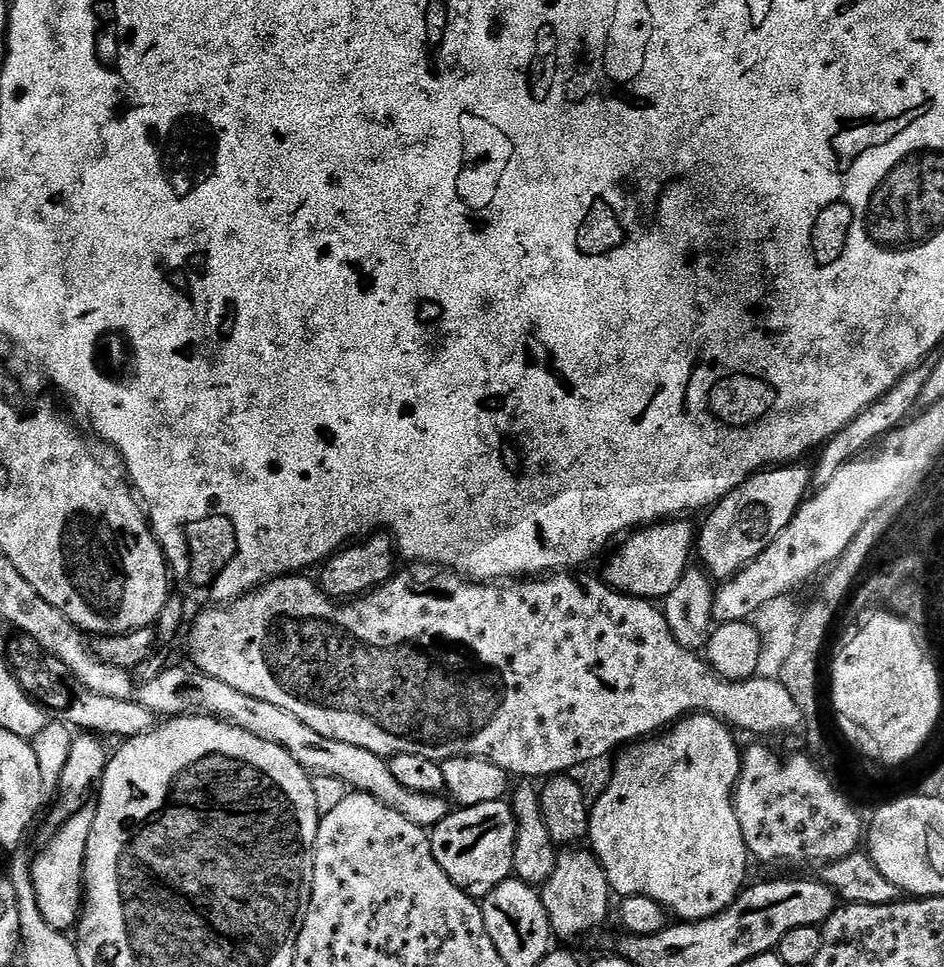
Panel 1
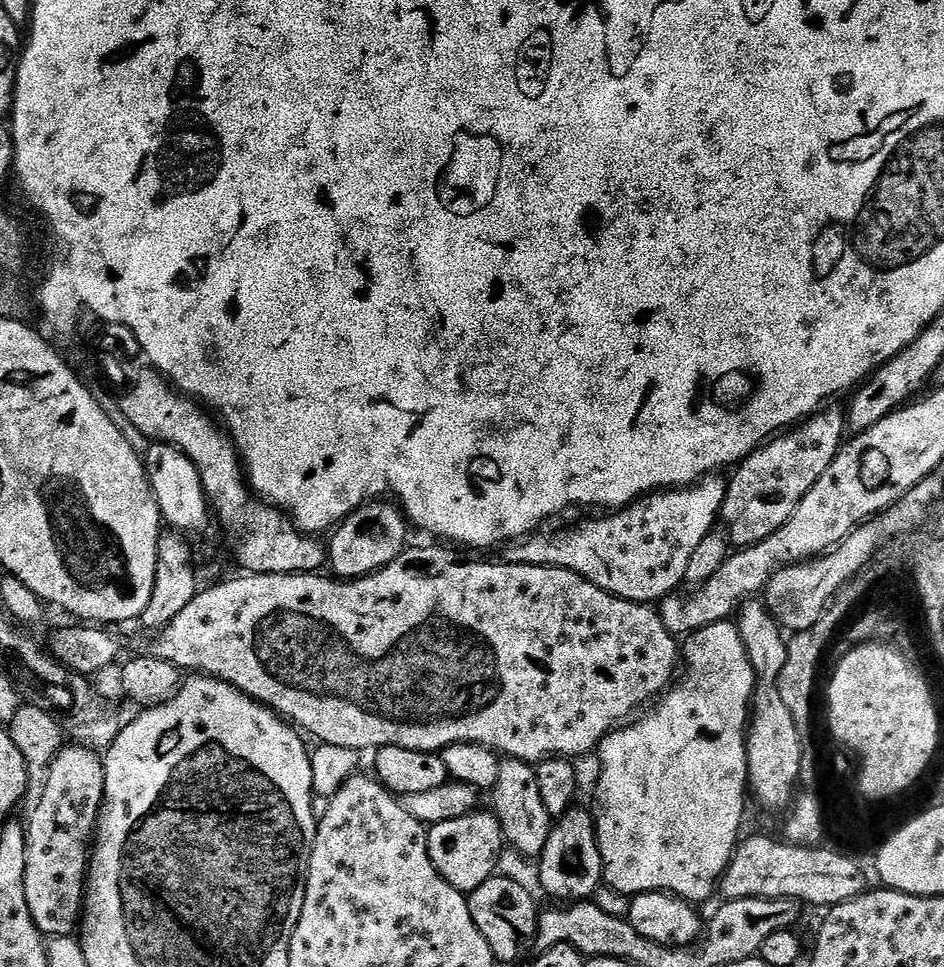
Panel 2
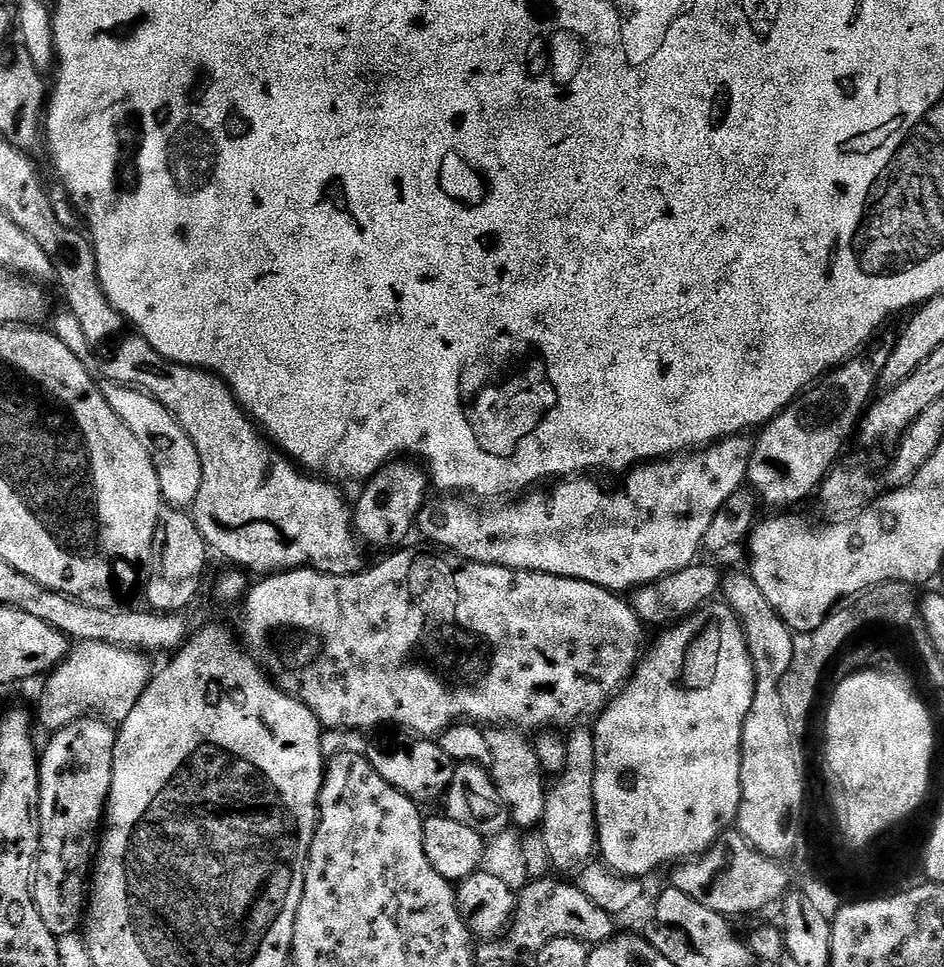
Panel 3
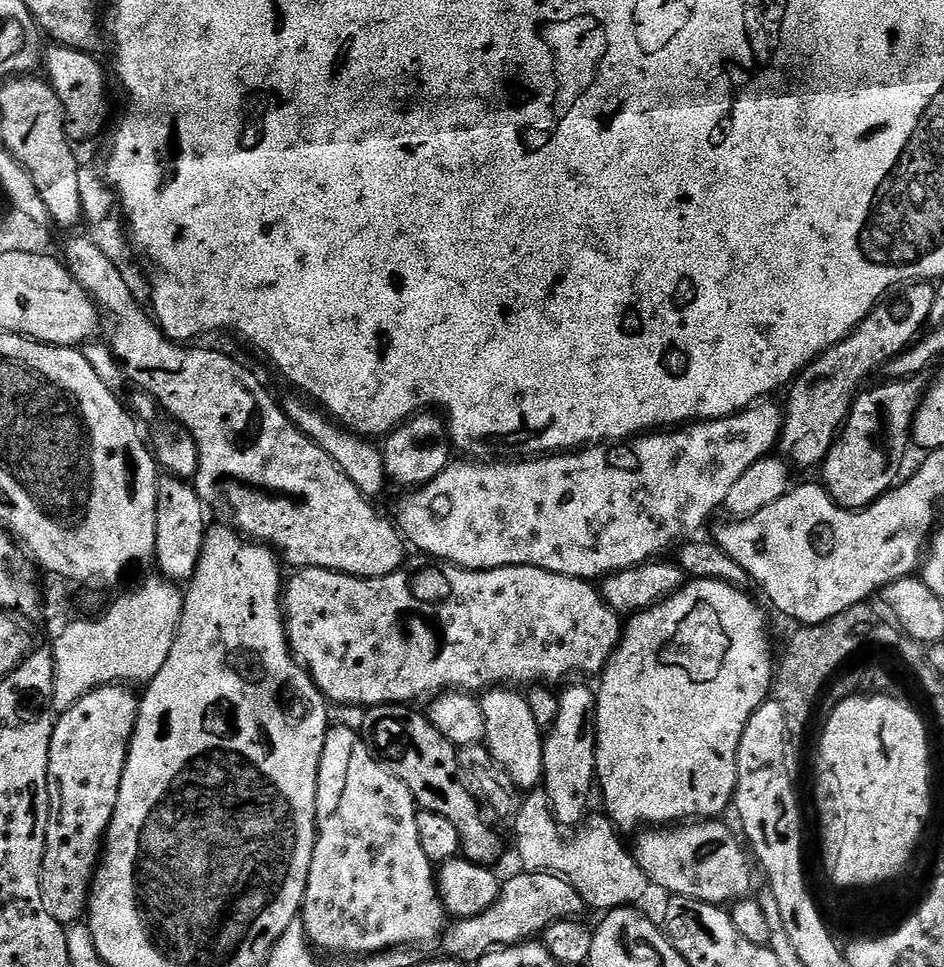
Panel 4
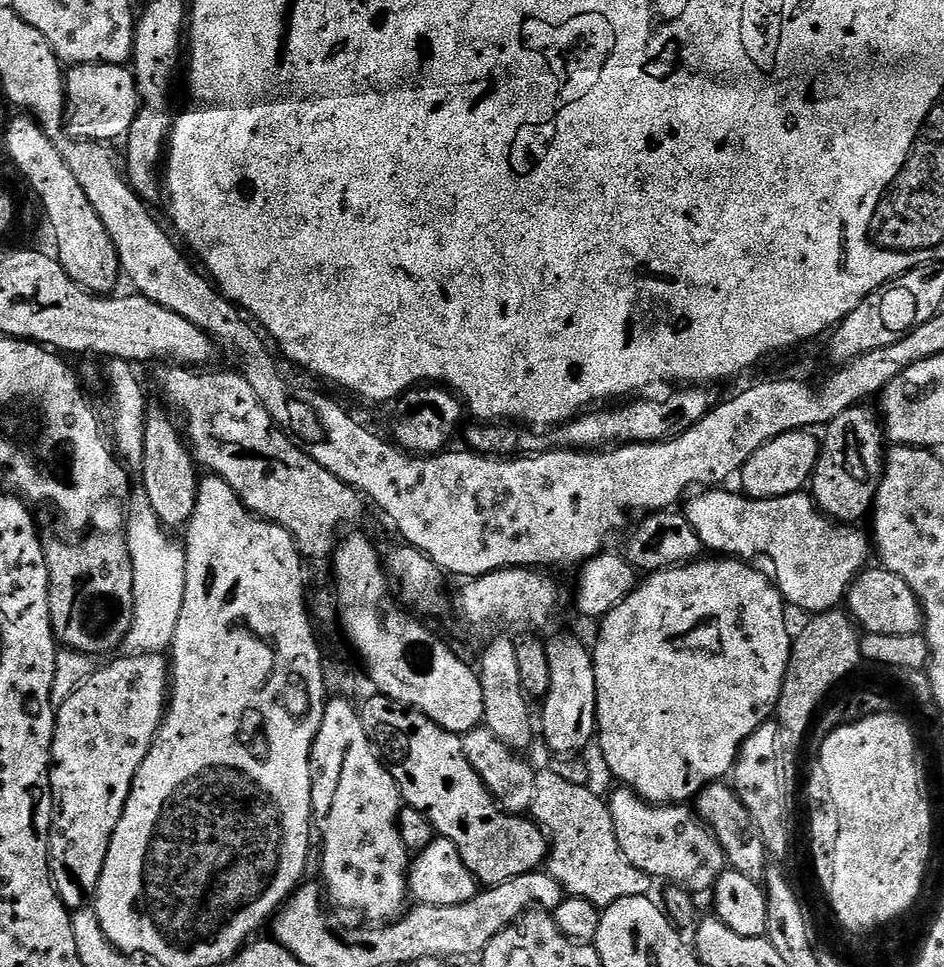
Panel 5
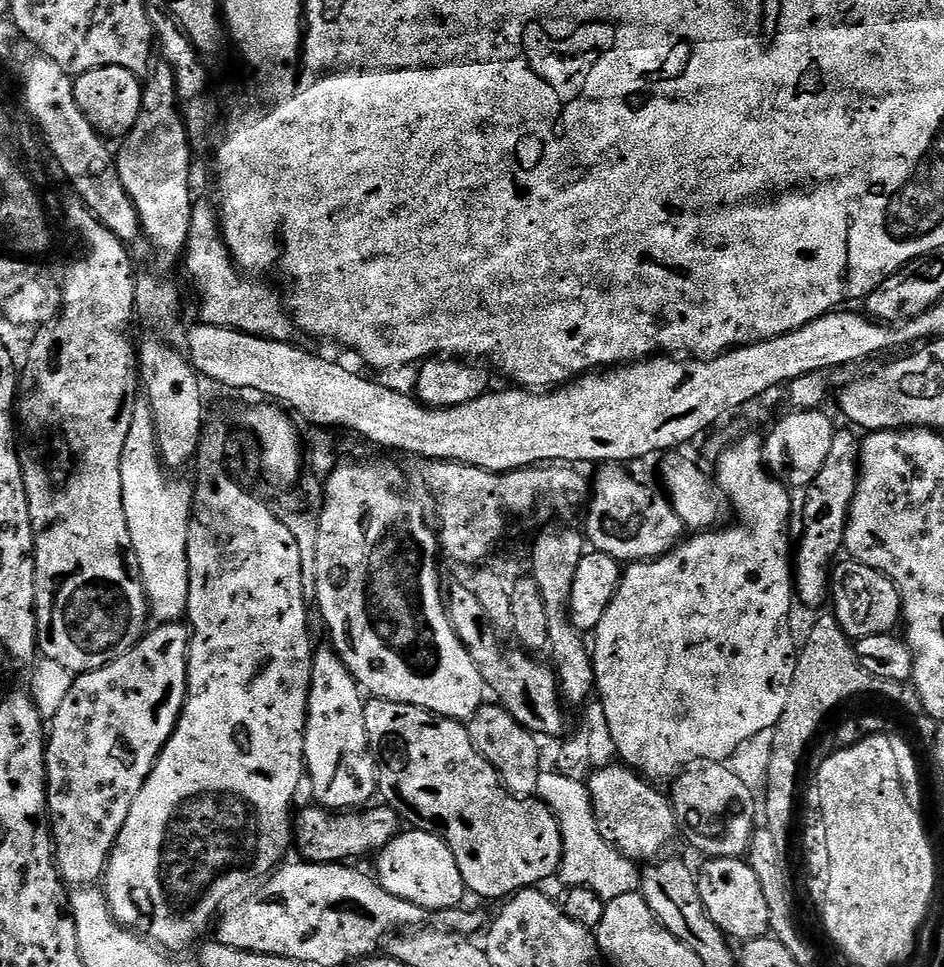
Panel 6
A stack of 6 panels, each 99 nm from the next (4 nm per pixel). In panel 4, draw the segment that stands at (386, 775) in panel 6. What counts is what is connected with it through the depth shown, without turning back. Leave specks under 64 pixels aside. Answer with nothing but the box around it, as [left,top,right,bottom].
[363,704,504,865]

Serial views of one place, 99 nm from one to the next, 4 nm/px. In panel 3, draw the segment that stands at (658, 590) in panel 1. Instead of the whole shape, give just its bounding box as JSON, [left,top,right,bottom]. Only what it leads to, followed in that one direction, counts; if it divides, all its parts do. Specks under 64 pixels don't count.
[418,435,753,594]

